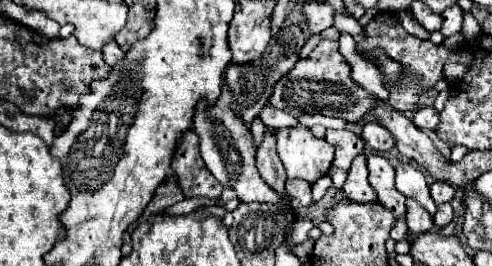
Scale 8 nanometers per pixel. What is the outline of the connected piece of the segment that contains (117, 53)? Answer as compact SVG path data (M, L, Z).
M113 41L113 43L107 43L105 49L101 49L101 53L103 53L103 59L105 59L107 65L115 65L115 61L123 59L123 55L125 55L125 53L117 47L115 41Z

